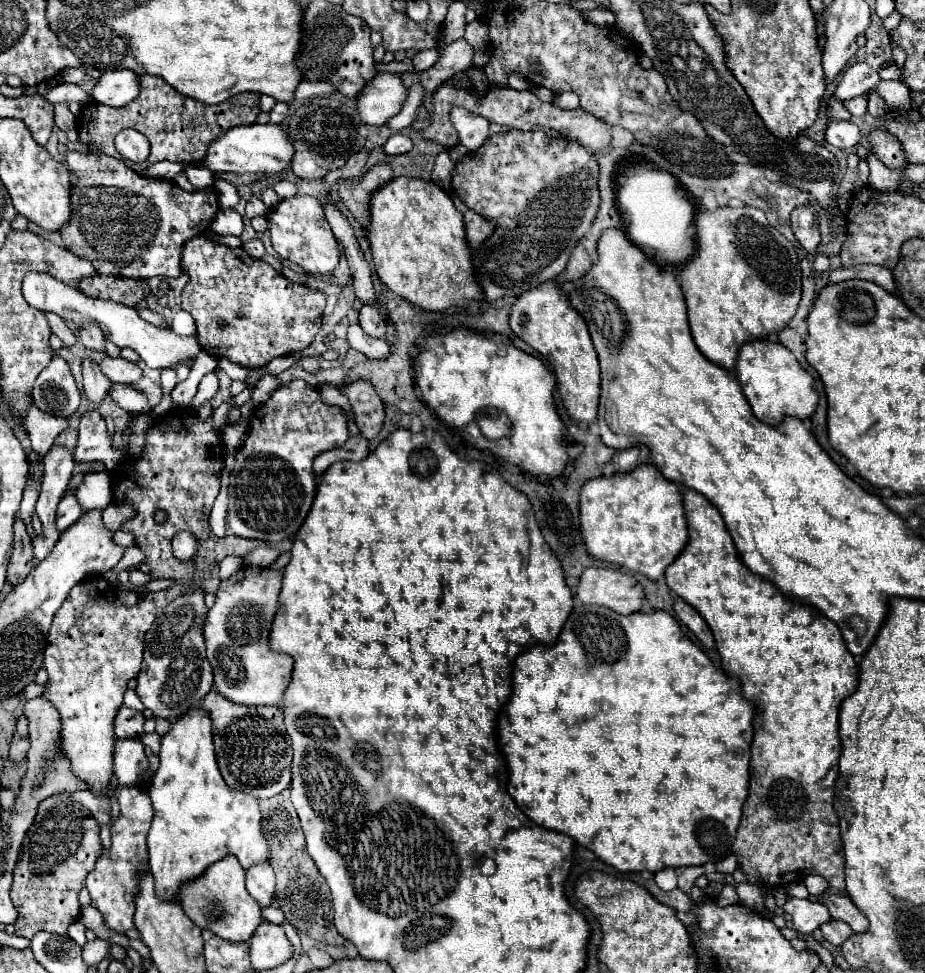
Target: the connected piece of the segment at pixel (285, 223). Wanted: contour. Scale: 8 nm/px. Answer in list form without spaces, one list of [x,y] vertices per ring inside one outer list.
[[[296,195],[290,199],[284,199],[276,205],[276,209],[270,211],[268,215],[268,229],[272,235],[272,247],[274,251],[296,265],[300,265],[306,273],[310,275],[324,275],[330,273],[338,261],[340,261],[340,251],[338,243],[334,239],[334,233],[324,217],[322,205],[310,197],[310,195]]]

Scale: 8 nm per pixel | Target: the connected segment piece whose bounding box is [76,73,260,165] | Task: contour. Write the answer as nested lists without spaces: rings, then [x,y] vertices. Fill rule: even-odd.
[[[140,75],[140,95],[136,101],[130,101],[124,107],[104,107],[100,103],[88,103],[82,107],[78,117],[78,137],[92,151],[108,157],[122,159],[114,147],[114,137],[122,129],[138,129],[144,133],[152,145],[148,165],[158,161],[178,161],[178,163],[200,163],[208,145],[224,131],[236,125],[252,125],[260,115],[260,95],[240,93],[224,103],[206,105],[202,101],[190,99],[176,89],[172,89],[162,77]]]

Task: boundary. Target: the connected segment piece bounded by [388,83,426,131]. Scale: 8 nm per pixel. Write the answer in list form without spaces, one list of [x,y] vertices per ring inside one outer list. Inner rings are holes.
[[[420,83],[412,85],[408,101],[404,103],[402,111],[400,111],[396,117],[392,117],[392,119],[388,121],[388,127],[394,129],[394,131],[402,131],[402,129],[410,127],[410,125],[418,119],[418,111],[420,111],[420,105],[422,105],[424,95],[426,95],[426,89],[424,89]]]

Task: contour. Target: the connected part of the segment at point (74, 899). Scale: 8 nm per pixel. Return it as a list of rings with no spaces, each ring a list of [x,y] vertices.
[[[68,793],[44,799],[32,829],[24,839],[24,853],[20,853],[14,869],[10,897],[18,911],[18,919],[14,923],[16,935],[28,939],[38,931],[66,935],[68,925],[80,915],[78,891],[84,887],[84,879],[94,869],[102,851],[100,825],[88,809]]]

